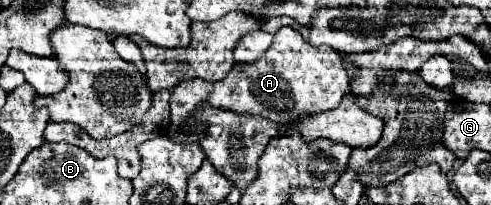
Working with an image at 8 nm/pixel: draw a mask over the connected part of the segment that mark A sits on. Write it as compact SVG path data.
M280 27L274 35L274 43L254 63L234 63L230 73L216 83L204 79L186 79L170 95L170 139L174 143L198 143L202 135L190 135L178 131L182 119L190 119L200 101L208 101L212 107L222 107L242 115L260 115L278 125L294 123L304 113L320 113L334 109L340 99L350 93L349 77L343 68L339 54L331 47L310 47L304 37L292 27Z

